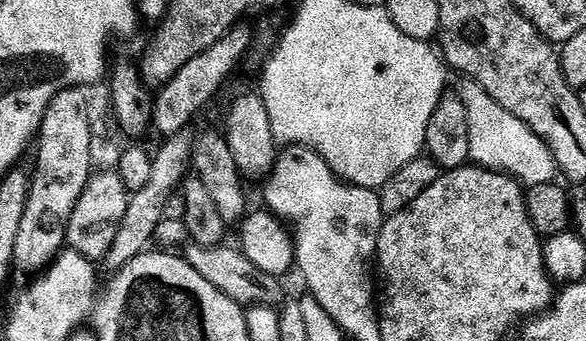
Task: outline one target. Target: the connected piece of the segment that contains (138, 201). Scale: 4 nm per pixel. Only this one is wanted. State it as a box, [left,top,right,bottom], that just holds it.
[102,135,190,271]

